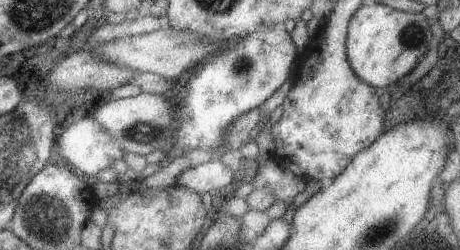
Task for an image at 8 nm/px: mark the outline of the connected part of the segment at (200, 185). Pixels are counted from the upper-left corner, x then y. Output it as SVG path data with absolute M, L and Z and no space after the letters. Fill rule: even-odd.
M211 160L186 169L178 177L176 184L182 187L188 187L192 191L198 191L200 194L206 192L223 192L226 186L230 185L234 180L234 173L228 165L224 165L222 161Z

